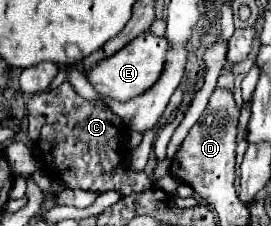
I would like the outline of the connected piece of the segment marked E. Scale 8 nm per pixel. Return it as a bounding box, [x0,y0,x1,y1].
[87,32,167,102]

